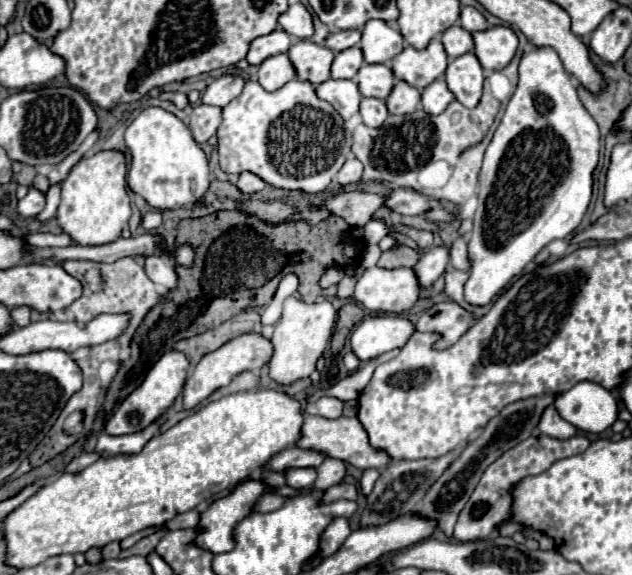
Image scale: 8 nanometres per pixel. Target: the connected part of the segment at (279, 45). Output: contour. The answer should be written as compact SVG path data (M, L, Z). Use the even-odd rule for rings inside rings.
M277 28L271 34L265 34L265 36L259 36L257 40L253 40L245 60L249 64L261 64L265 58L285 52L289 46L291 46L291 36L285 30Z

